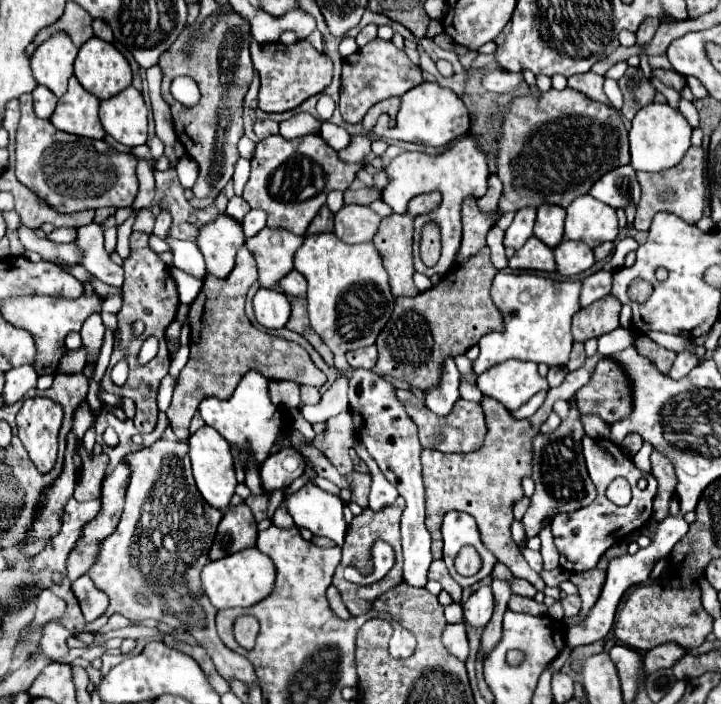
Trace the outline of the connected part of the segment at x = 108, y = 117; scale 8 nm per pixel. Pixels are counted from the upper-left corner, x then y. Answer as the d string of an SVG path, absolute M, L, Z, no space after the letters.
M133 85L115 97L103 99L99 119L103 129L127 147L147 141L147 107L143 95Z

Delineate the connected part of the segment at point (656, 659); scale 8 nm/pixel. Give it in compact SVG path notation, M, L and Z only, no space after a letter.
M663 645L663 647L657 647L657 649L651 649L644 655L644 669L645 673L653 673L657 669L665 669L665 667L671 667L677 659L681 659L683 655L687 653L685 647L681 645Z

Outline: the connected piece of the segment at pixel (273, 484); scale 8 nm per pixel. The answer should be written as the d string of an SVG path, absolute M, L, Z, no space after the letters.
M291 447L291 449L275 451L263 461L259 469L263 491L273 493L291 485L297 477L303 475L303 469L305 469L305 461L297 449Z

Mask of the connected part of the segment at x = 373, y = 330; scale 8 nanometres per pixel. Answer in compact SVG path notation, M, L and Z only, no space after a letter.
M335 233L307 235L305 243L295 253L295 269L309 281L307 301L313 331L329 345L335 355L339 377L321 395L317 405L302 405L301 413L309 423L325 421L347 409L347 369L345 353L365 345L373 345L379 331L393 313L395 297L389 289L389 277L381 265L381 257L371 243L347 245Z

